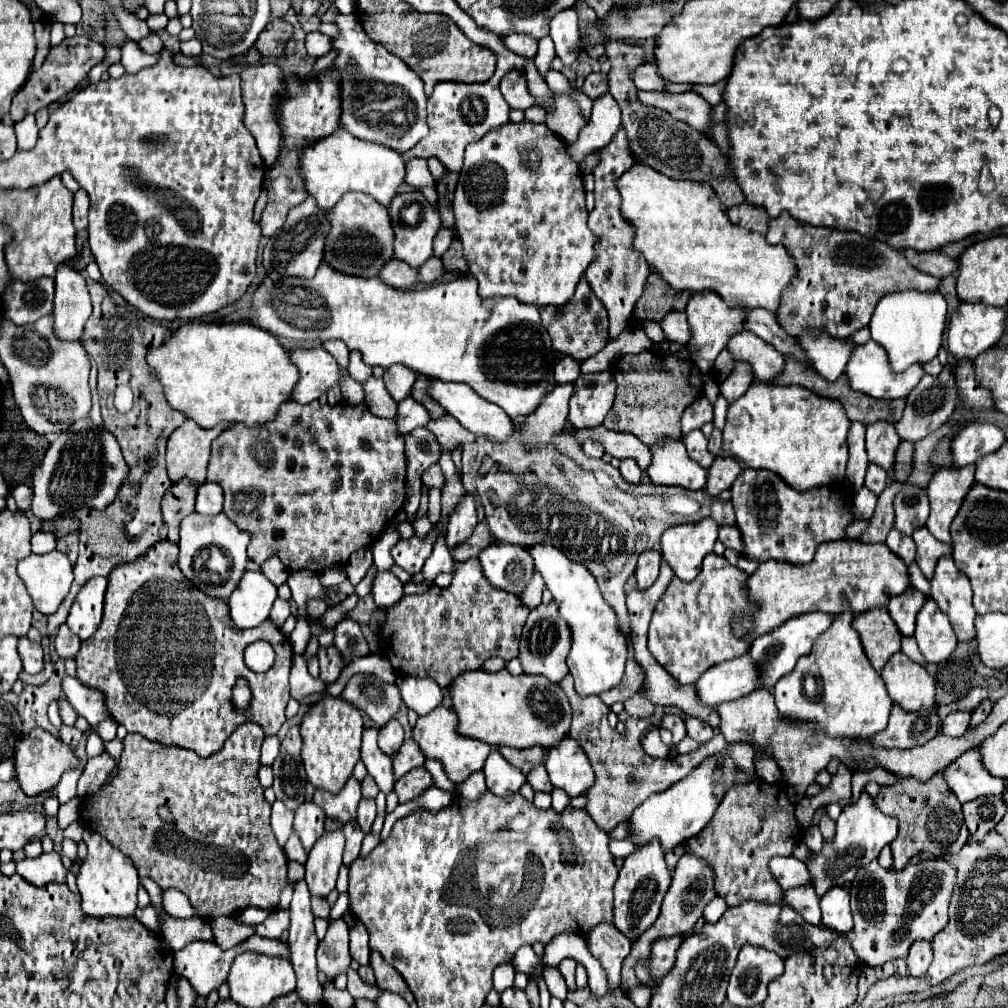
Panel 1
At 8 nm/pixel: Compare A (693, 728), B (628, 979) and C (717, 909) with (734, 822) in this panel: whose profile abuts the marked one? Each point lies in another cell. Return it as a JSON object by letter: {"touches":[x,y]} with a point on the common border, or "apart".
{"A":"apart","B":{"touches":[708,865]},"C":{"touches":[724,899]}}

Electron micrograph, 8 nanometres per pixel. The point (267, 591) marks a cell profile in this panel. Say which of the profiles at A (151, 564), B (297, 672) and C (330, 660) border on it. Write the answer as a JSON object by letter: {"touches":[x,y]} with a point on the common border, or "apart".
{"A":{"touches":[235,625]},"B":"apart","C":"apart"}

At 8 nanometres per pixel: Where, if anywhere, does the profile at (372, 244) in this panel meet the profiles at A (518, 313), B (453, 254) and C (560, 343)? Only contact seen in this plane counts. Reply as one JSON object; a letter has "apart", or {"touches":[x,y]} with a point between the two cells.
{"A":{"touches":[347,273]},"B":"apart","C":"apart"}

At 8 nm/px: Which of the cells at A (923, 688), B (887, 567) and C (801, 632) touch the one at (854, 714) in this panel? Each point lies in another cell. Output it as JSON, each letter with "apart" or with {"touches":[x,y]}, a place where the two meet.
{"A":{"touches":[886,689]},"B":{"touches":[843,607]},"C":{"touches":[808,654]}}

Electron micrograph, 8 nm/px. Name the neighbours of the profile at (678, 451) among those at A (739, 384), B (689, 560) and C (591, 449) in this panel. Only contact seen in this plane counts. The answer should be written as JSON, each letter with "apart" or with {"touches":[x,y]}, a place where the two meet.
{"A":"apart","B":"apart","C":"apart"}

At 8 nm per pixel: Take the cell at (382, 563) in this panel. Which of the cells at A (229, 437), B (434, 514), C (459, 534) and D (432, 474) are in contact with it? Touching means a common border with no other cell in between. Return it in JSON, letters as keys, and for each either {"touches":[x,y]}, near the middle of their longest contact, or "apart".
{"A":{"touches":[381,533]},"B":"apart","C":"apart","D":"apart"}

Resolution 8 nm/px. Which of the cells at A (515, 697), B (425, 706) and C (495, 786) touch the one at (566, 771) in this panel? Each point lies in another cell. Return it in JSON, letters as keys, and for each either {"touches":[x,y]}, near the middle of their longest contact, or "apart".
{"A":{"touches":[556,742]},"B":"apart","C":"apart"}

